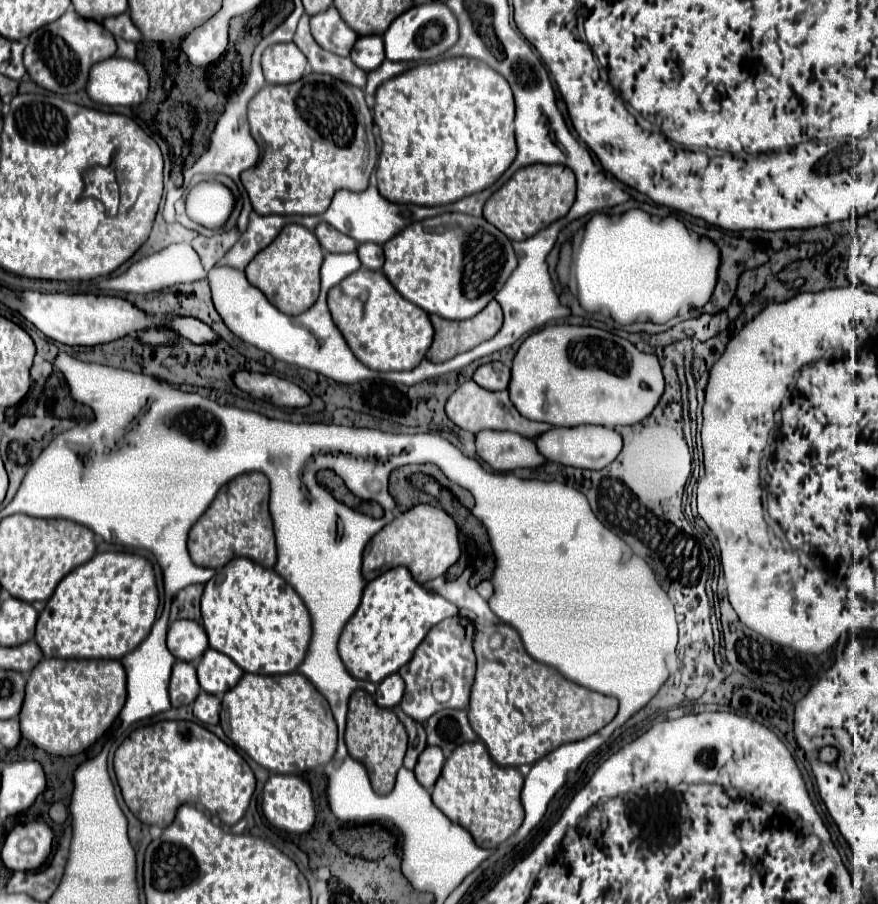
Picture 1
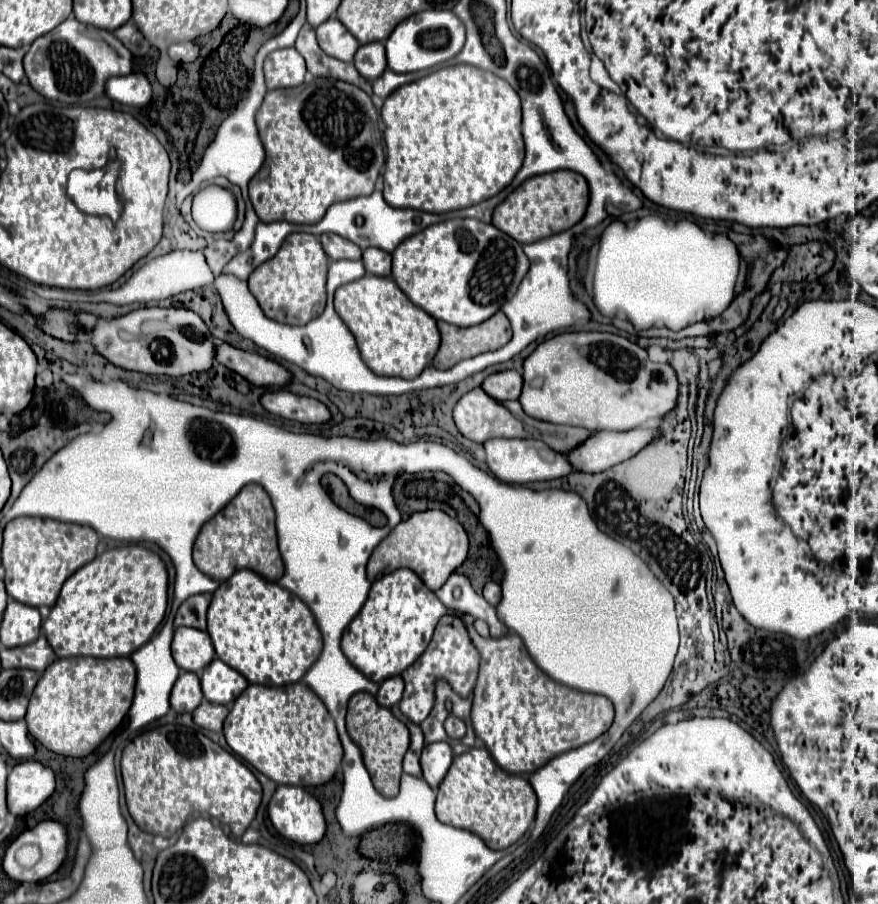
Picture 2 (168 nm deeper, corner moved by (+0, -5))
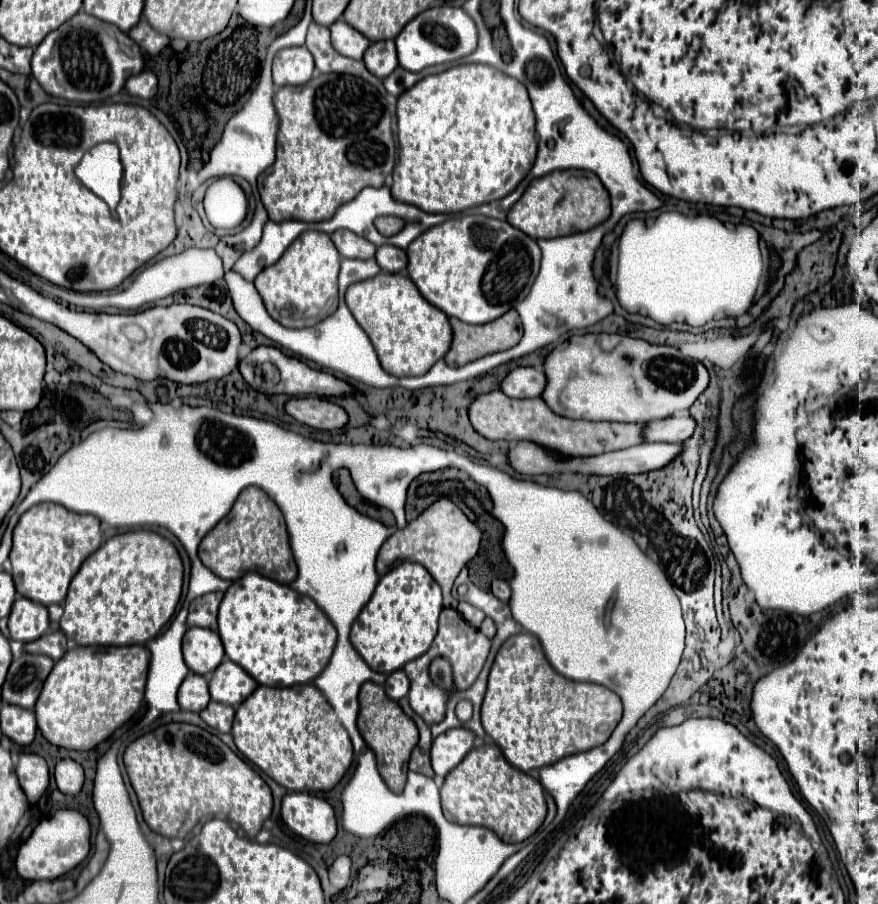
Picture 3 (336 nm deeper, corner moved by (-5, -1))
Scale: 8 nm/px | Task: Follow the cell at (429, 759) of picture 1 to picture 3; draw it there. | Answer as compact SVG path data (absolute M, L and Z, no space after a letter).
M464 727L450 729L434 739L430 755L432 755L432 767L438 779L446 777L464 759L464 755L472 749L474 739L476 739L474 731Z

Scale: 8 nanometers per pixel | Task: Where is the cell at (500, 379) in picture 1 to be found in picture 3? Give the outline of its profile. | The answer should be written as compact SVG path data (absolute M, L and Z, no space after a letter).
M518 367L508 373L508 377L502 381L500 389L508 397L530 399L530 397L540 397L544 387L546 387L544 371L538 371L534 367Z

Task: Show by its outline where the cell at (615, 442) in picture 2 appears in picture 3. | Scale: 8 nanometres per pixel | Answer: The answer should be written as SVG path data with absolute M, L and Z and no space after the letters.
M672 415L662 421L648 423L644 437L646 441L664 441L664 443L684 443L694 433L696 421L692 415Z

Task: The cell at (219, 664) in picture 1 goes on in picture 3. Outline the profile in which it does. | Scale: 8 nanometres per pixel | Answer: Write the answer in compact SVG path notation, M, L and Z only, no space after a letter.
M224 659L210 677L212 699L232 707L240 705L256 687L258 683L248 673L244 673L240 665L232 663L230 659Z

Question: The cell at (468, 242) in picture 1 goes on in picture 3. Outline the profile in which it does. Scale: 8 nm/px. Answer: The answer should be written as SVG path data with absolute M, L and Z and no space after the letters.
M464 215L448 219L414 239L408 247L408 275L422 297L448 317L482 325L516 307L540 271L538 243L508 221Z

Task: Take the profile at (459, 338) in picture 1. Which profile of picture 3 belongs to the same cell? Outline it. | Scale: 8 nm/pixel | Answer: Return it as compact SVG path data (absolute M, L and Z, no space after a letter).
M516 309L484 325L468 325L456 317L452 317L450 323L454 339L444 359L452 367L460 367L490 353L512 349L522 339L522 323Z

